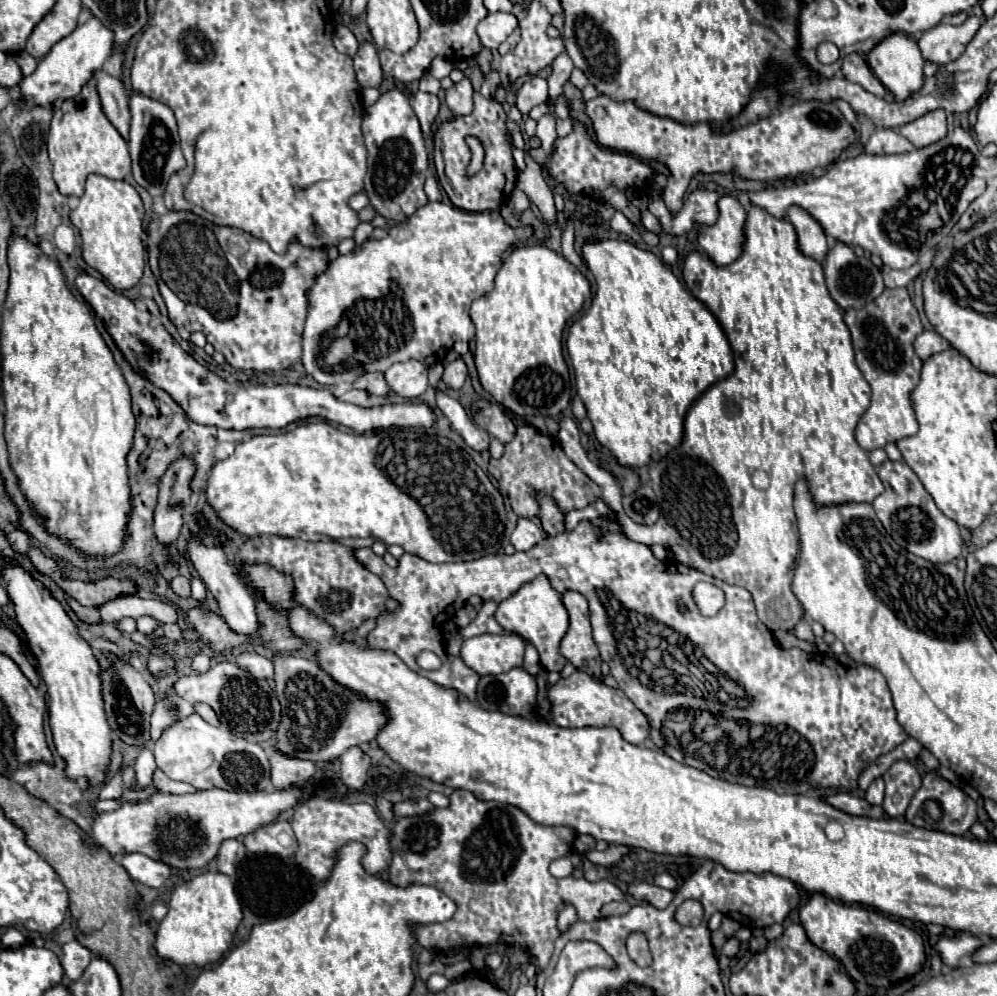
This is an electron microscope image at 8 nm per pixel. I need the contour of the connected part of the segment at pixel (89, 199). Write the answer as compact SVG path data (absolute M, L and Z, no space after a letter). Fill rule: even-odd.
M89 175L85 193L77 209L71 211L71 223L79 229L85 243L85 263L97 269L115 289L131 289L143 277L145 249L141 239L143 201L127 181L113 181L103 175Z

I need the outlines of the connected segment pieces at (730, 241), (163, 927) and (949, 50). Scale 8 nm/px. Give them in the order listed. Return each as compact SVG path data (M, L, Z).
M725 195L719 199L719 219L711 227L699 227L699 245L717 267L733 263L743 253L745 209L737 199Z
M207 871L173 891L169 911L157 927L155 949L161 959L169 959L177 965L205 967L209 963L217 963L231 947L241 917L241 905L231 879L217 871Z
M971 15L963 25L947 25L941 23L917 39L917 47L925 61L935 65L945 65L961 57L967 43L973 39L981 25L981 19Z

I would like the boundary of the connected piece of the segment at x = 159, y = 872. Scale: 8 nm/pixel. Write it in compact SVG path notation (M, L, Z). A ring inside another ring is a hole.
M129 853L123 857L121 865L127 869L127 873L145 883L147 887L161 887L169 875L171 875L171 867L163 861L155 861L143 853Z

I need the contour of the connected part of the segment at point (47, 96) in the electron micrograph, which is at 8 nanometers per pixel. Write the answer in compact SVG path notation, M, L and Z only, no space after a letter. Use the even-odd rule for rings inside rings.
M91 15L71 35L57 41L49 51L49 55L39 61L37 69L21 81L23 99L33 97L35 105L45 107L45 105L57 105L59 101L77 95L81 87L93 77L93 73L99 71L101 65L107 61L107 57L113 53L113 47L115 47L113 31Z

